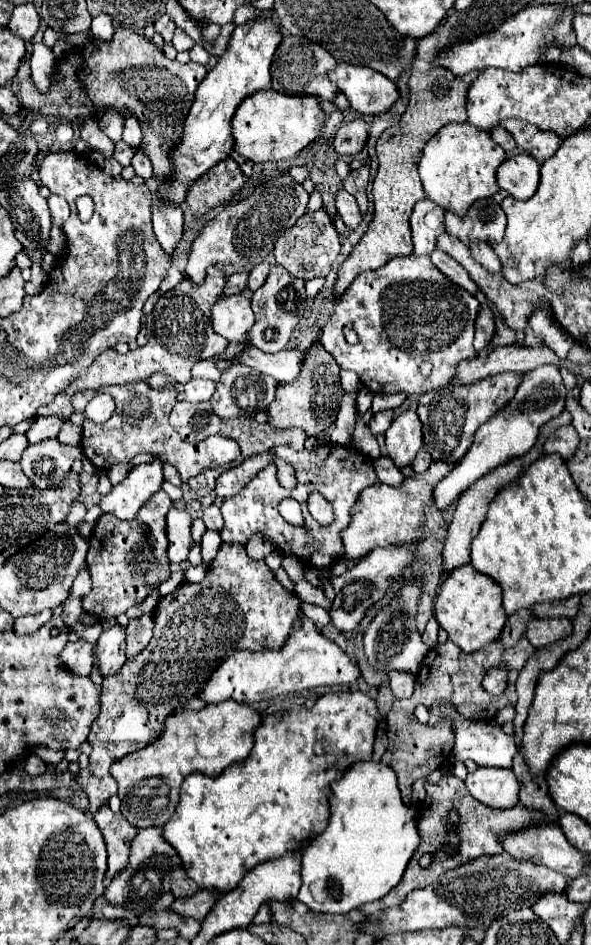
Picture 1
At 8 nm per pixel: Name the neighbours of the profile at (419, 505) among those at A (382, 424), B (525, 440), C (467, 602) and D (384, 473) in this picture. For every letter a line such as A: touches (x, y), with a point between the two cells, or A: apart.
A: apart
B: touches (439, 481)
C: apart
D: touches (393, 486)

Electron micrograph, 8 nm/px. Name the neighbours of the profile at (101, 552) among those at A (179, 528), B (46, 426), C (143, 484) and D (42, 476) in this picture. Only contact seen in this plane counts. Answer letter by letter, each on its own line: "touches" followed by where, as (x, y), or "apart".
A: touches (166, 534)
B: apart
C: touches (137, 511)
D: apart

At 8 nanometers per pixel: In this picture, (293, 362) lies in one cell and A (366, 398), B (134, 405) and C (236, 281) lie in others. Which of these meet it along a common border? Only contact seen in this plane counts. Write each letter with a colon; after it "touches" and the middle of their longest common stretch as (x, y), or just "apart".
A: apart
B: apart
C: apart

